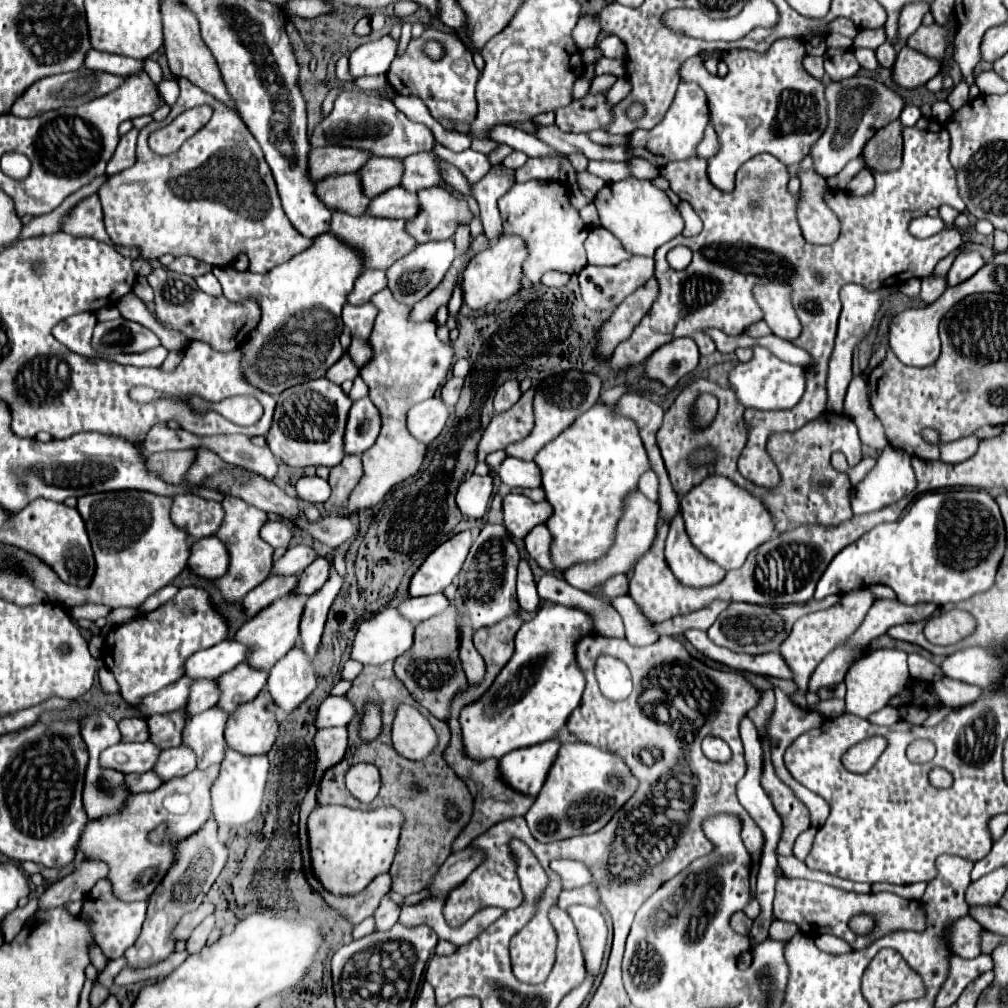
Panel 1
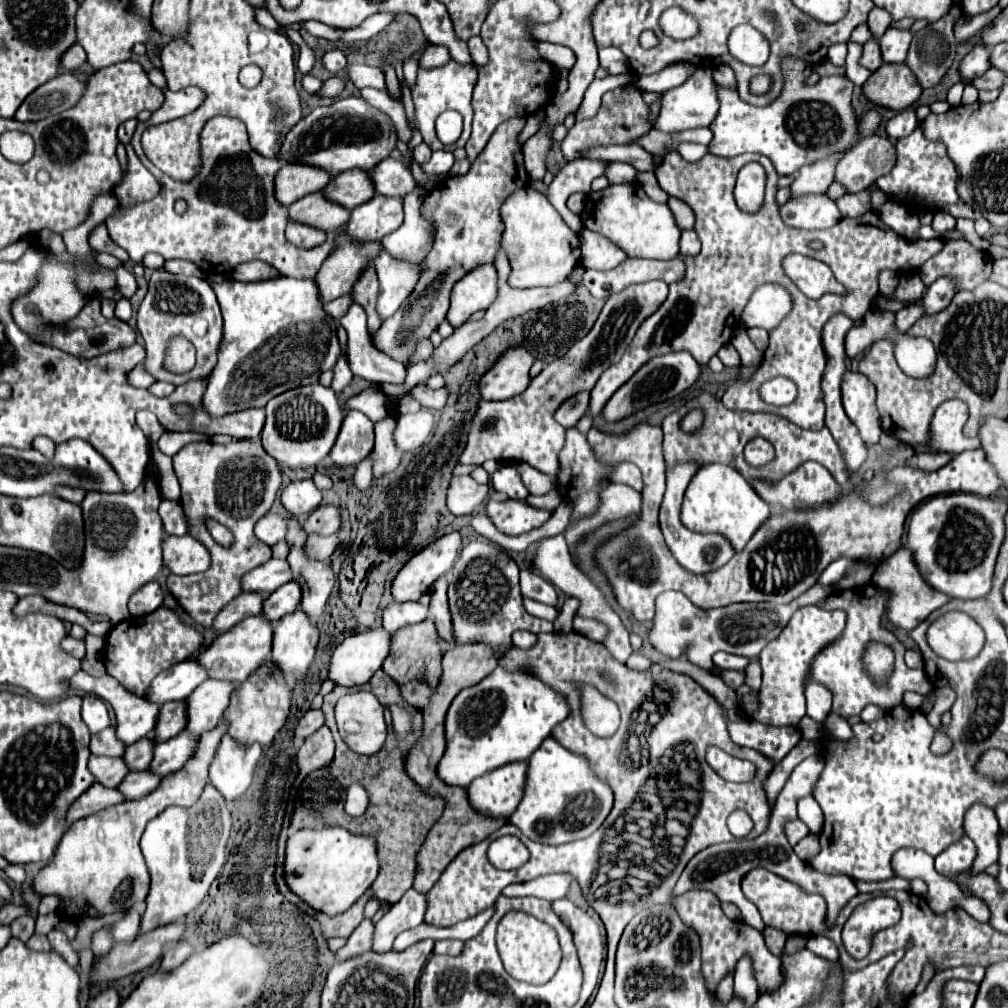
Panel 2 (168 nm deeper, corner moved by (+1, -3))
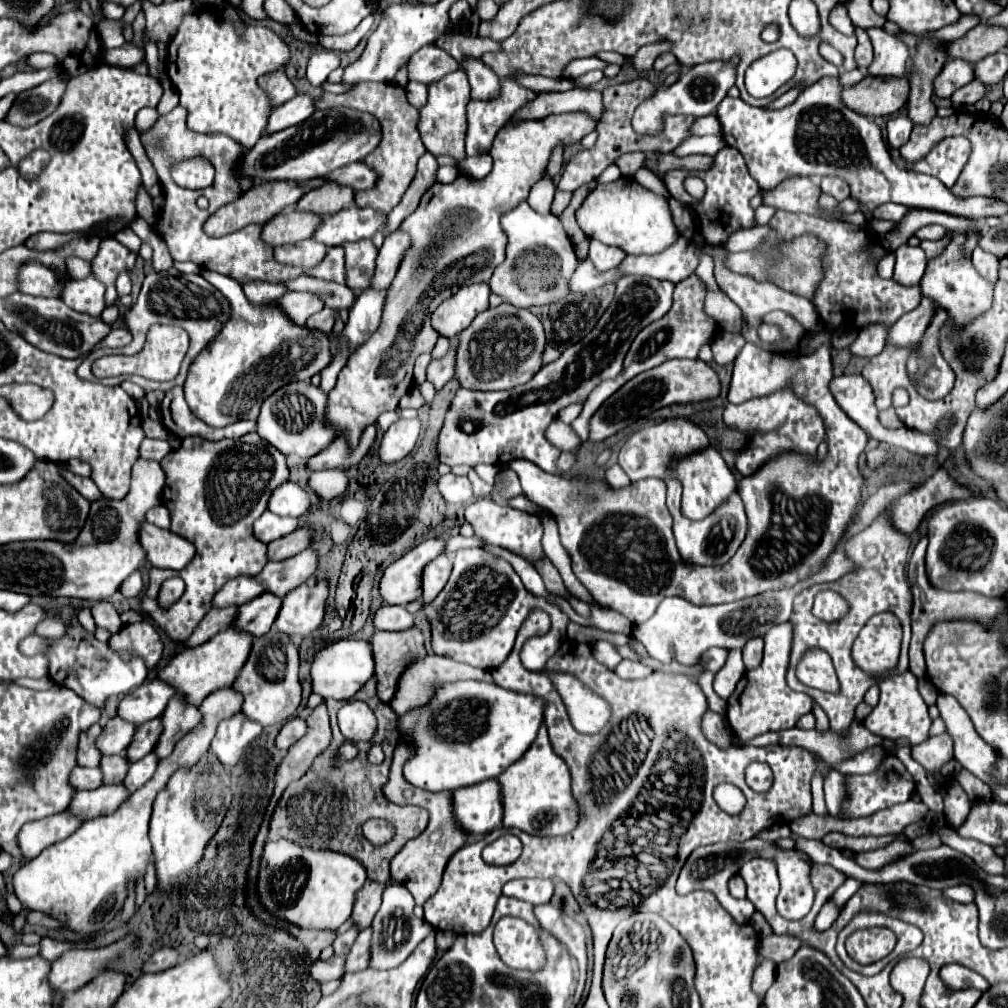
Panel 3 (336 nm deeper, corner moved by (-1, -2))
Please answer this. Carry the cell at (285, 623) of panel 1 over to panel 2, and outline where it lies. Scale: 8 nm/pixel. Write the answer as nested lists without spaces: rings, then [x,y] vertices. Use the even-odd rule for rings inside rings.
[[[254,615],[250,619],[240,621],[230,631],[218,635],[214,643],[198,655],[198,661],[208,669],[208,675],[214,679],[230,679],[244,683],[244,679],[252,675],[252,671],[260,669],[268,661],[272,651],[272,635],[274,623],[270,619],[264,619],[264,615]]]

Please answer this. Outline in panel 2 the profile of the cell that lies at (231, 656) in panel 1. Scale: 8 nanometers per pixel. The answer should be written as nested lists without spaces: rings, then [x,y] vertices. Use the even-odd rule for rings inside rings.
[[[196,659],[180,661],[172,665],[168,671],[162,671],[152,681],[148,699],[160,705],[168,701],[186,699],[206,679],[208,679],[208,671],[204,671],[204,667],[200,667]]]

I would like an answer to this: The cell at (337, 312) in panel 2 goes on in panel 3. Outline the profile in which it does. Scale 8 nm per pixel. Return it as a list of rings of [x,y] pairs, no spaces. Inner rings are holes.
[[[322,308],[322,310],[316,312],[314,316],[310,316],[304,326],[310,328],[310,330],[318,330],[318,332],[328,334],[328,332],[334,328],[334,310]]]

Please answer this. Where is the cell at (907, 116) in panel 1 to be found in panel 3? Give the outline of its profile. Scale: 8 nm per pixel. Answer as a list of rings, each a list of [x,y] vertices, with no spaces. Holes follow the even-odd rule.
[[[908,116],[890,120],[888,122],[888,144],[890,144],[890,148],[898,150],[910,138],[910,132],[912,132],[912,122],[908,120]]]

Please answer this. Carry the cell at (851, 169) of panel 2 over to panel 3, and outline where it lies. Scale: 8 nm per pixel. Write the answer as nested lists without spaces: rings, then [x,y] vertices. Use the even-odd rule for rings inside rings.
[[[822,178],[820,190],[822,190],[824,194],[834,196],[838,202],[842,202],[842,200],[846,200],[846,198],[850,196],[850,188],[848,188],[846,182],[840,180],[840,178]]]

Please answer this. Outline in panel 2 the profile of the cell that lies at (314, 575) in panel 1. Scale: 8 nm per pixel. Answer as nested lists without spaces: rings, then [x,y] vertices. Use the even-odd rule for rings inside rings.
[[[290,581],[290,583],[282,585],[280,589],[276,589],[274,593],[270,593],[270,597],[264,601],[262,615],[268,617],[270,621],[278,621],[286,613],[294,613],[300,605],[300,599],[302,599],[300,583]]]

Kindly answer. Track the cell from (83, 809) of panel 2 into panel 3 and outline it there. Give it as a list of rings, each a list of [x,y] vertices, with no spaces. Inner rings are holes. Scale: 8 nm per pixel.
[[[66,810],[38,822],[24,824],[22,830],[18,832],[18,848],[22,850],[22,858],[24,860],[36,858],[44,848],[64,840],[74,830],[78,830],[80,824],[82,820],[68,814]]]

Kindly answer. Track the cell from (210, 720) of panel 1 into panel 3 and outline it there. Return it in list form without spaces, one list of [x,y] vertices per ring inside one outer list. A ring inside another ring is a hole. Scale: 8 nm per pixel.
[[[146,754],[146,758],[140,758],[138,762],[132,762],[130,764],[130,774],[126,774],[122,786],[126,784],[130,792],[138,790],[140,786],[144,786],[152,774],[156,772],[156,766],[158,766],[158,758],[154,754]]]

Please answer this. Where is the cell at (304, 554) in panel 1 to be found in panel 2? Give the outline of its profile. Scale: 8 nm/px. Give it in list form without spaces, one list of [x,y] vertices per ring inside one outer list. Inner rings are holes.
[[[270,559],[268,563],[252,569],[248,575],[244,575],[242,585],[244,585],[244,591],[272,593],[288,581],[292,581],[292,569],[288,567],[288,561]]]

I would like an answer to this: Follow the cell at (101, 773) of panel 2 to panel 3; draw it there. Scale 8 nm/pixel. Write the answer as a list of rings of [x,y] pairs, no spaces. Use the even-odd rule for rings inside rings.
[[[76,766],[70,772],[70,786],[74,786],[74,790],[94,790],[100,784],[102,784],[102,772],[98,768]]]

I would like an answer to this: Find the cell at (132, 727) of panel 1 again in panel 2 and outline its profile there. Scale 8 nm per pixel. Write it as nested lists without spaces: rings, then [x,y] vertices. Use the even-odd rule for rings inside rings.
[[[108,727],[106,731],[100,731],[94,735],[94,739],[90,741],[90,751],[94,755],[124,755],[126,751],[126,743],[120,743],[120,739],[116,739],[116,731],[114,727]]]

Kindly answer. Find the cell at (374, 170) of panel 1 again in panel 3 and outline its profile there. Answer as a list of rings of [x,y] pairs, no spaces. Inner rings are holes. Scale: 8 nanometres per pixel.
[[[326,184],[308,190],[304,198],[298,200],[296,210],[310,210],[312,214],[334,214],[344,208],[354,206],[354,190],[338,184]]]

